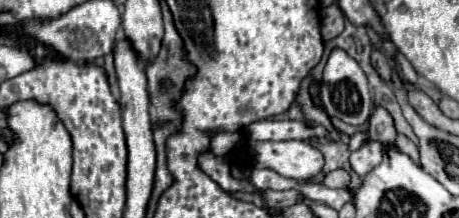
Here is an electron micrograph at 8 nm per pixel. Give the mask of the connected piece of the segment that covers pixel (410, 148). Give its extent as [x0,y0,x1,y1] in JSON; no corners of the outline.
[395,135,419,161]

